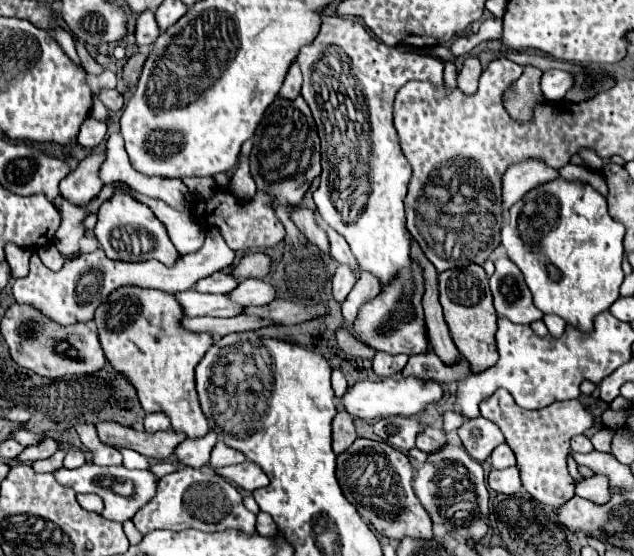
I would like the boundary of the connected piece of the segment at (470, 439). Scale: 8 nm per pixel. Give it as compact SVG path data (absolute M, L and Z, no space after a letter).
M485 417L467 419L457 433L467 453L479 463L483 463L491 455L491 451L503 443L501 429L495 423L487 421Z

